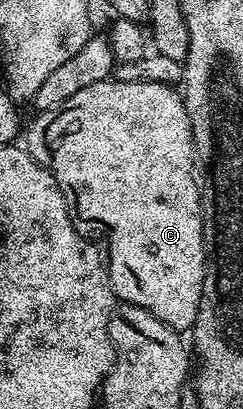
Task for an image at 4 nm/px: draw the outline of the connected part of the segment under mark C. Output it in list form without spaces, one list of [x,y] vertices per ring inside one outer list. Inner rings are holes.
[[[106,80],[99,84],[91,84],[91,88],[83,88],[83,92],[75,92],[71,100],[67,100],[57,110],[42,110],[37,119],[29,126],[25,134],[24,145],[30,156],[51,172],[51,176],[59,184],[69,209],[75,228],[90,240],[105,238],[104,249],[107,251],[107,269],[109,282],[113,285],[114,299],[122,303],[138,306],[151,312],[163,324],[167,324],[178,332],[189,332],[193,329],[193,321],[199,308],[199,300],[203,292],[205,279],[205,237],[201,223],[201,191],[195,177],[195,159],[193,156],[193,133],[191,120],[187,116],[185,99],[172,86],[155,84],[154,82],[119,82]]]

